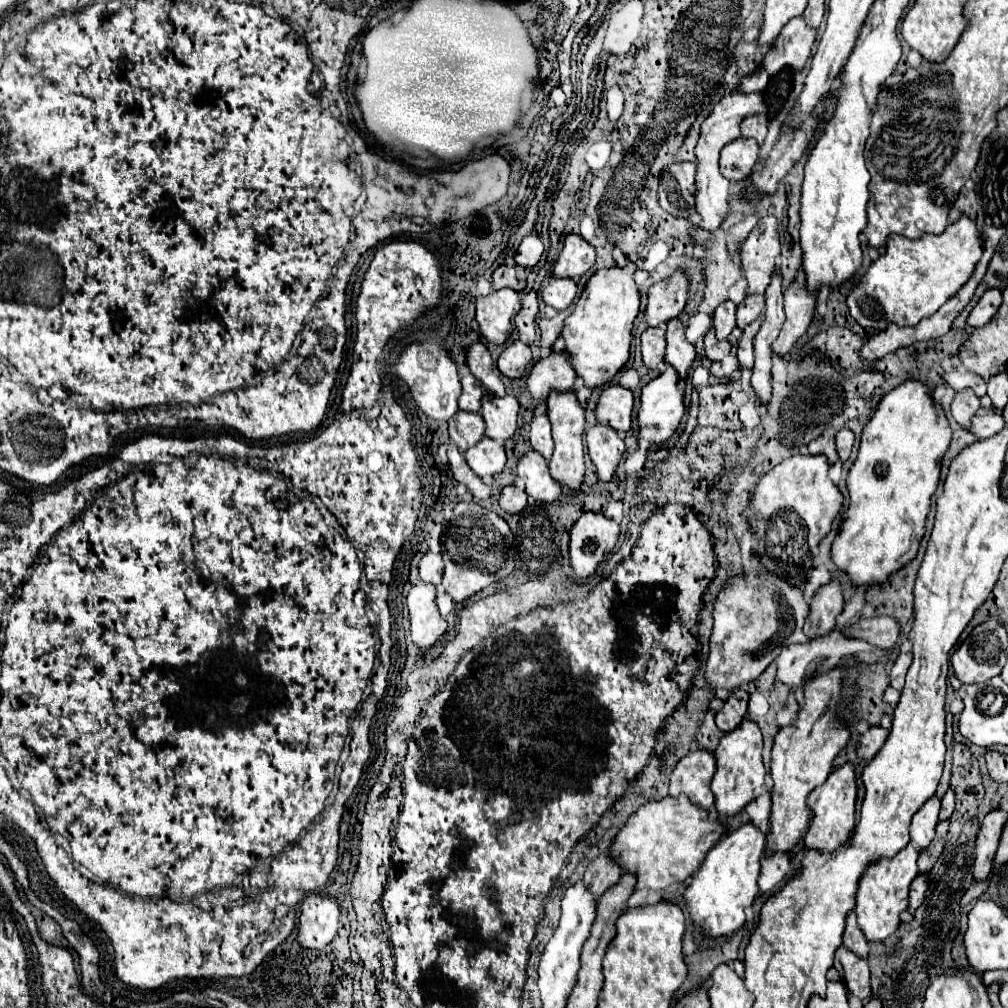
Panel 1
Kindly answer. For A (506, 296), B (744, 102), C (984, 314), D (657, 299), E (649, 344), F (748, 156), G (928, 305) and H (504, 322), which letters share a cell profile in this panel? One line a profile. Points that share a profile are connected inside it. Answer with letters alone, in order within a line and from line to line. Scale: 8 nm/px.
A H
B
C
D
E
F
G

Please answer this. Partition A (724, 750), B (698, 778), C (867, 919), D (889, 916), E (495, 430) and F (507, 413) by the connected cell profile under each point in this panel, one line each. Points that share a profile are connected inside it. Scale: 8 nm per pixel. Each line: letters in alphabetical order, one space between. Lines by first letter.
A
B
C D
E F

